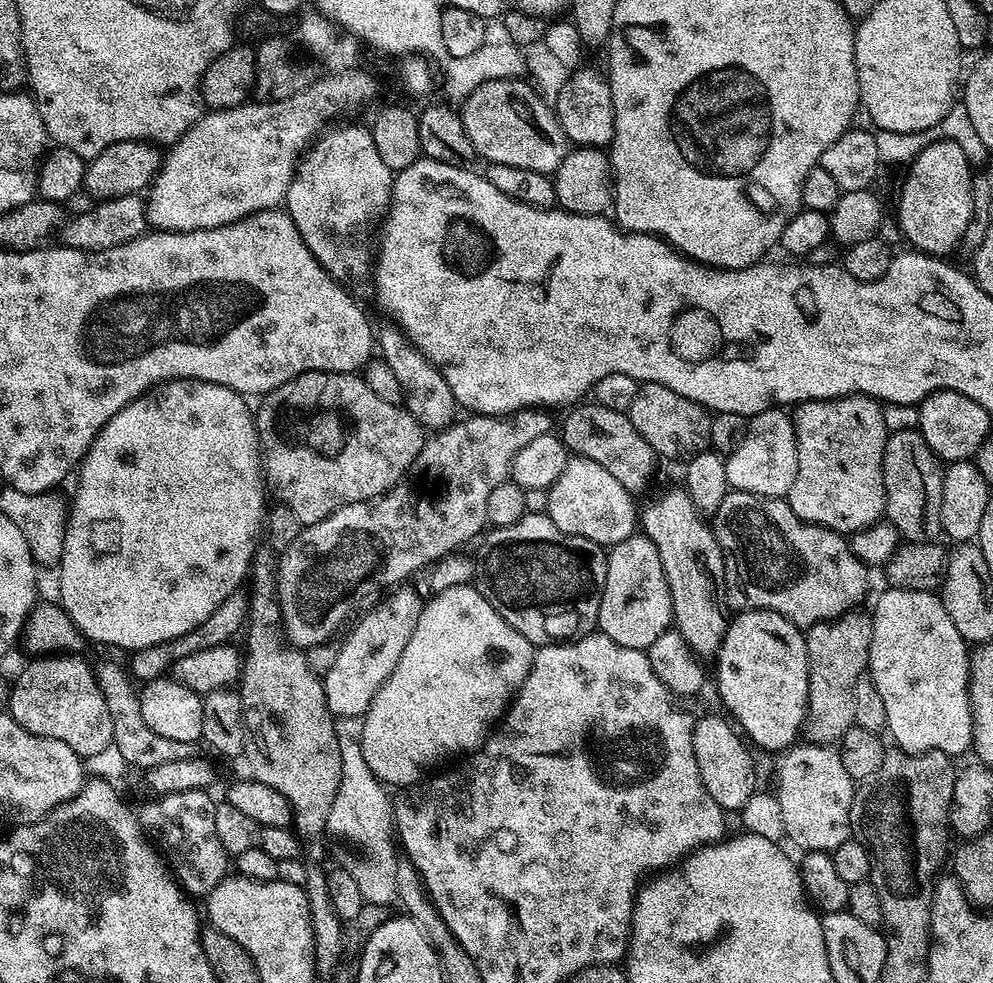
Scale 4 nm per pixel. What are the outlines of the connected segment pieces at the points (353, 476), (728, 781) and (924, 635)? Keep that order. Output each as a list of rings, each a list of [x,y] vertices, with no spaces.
[[[303,372],[267,393],[260,402],[254,423],[262,472],[280,495],[279,503],[290,509],[301,526],[322,522],[342,506],[372,500],[396,487],[401,483],[400,475],[415,465],[424,446],[425,427],[406,407],[378,398],[360,374]]]
[[[701,715],[697,719],[694,728],[694,756],[698,758],[698,774],[702,774],[702,786],[706,794],[710,794],[710,798],[714,798],[720,808],[740,810],[758,791],[756,764],[752,761],[753,749],[746,743],[745,737],[723,715],[720,716]]]
[[[889,587],[876,600],[876,612],[872,617],[872,645],[870,646],[870,658],[868,659],[868,672],[871,675],[874,686],[878,686],[878,694],[882,694],[882,702],[886,702],[886,718],[888,719],[887,731],[892,732],[896,739],[895,747],[902,752],[944,752],[946,755],[956,758],[959,752],[964,752],[973,747],[974,727],[972,718],[972,693],[970,691],[970,648],[958,634],[950,614],[946,614],[944,601],[939,595],[931,591],[920,592],[914,589],[901,587]]]

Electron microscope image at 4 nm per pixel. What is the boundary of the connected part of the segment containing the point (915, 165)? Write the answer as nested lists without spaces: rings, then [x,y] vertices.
[[[935,140],[930,146],[923,148],[907,169],[908,177],[900,188],[900,216],[898,223],[905,241],[909,240],[913,249],[937,258],[947,257],[947,252],[955,250],[968,235],[977,201],[972,201],[972,164],[973,161],[962,150],[960,144],[952,140]]]

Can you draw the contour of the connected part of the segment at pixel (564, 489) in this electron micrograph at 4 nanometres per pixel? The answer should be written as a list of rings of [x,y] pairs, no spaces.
[[[577,456],[569,459],[566,470],[562,470],[562,474],[551,488],[548,489],[548,511],[547,515],[554,522],[554,526],[558,526],[558,530],[562,530],[566,534],[574,534],[582,538],[590,538],[590,542],[601,546],[611,546],[629,539],[633,535],[632,532],[638,528],[638,504],[634,501],[633,493],[626,490],[626,486],[622,486],[622,482],[618,482],[618,478],[614,478],[614,474],[610,474],[610,470],[602,470],[602,466],[593,460],[587,460],[585,456]]]

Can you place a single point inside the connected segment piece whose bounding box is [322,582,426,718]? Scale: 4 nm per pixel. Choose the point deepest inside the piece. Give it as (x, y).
(366, 657)

